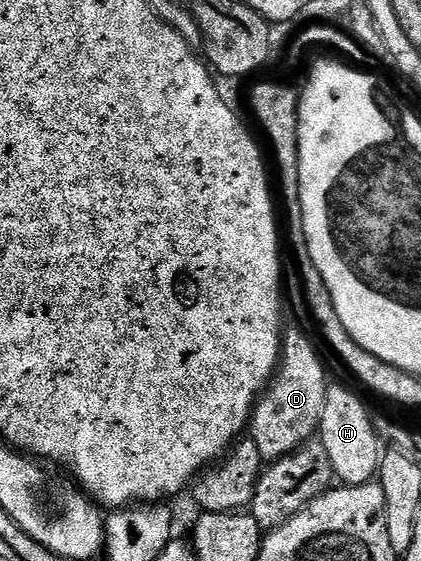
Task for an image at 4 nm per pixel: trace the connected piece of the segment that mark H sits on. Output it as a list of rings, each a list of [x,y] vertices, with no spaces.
[[[336,382],[329,385],[326,404],[323,405],[318,438],[326,448],[333,477],[343,485],[357,486],[373,481],[379,471],[382,457],[380,451],[378,452],[380,438],[376,435],[372,419],[371,413],[368,414],[359,398],[346,387]]]

